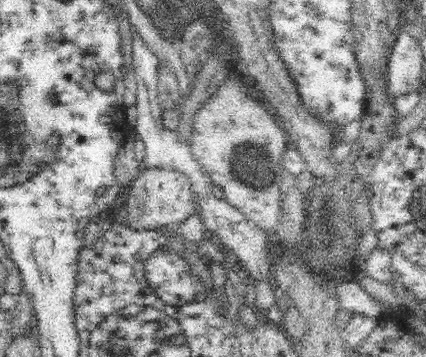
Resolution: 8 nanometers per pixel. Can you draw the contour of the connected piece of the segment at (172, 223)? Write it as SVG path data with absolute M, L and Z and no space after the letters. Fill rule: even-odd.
M143 167L134 180L134 187L123 198L128 211L126 226L138 230L158 229L170 232L173 229L181 229L188 216L197 210L190 179L173 168Z

